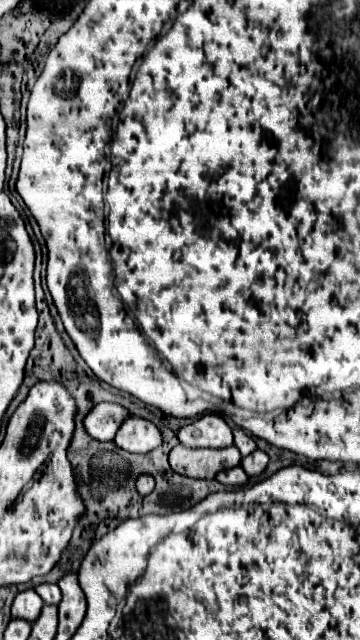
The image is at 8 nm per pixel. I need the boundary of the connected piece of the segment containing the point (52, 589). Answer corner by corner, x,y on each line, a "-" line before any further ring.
38,584
34,586
34,590
40,594
40,598
46,602
46,604
60,604
60,588
58,584

